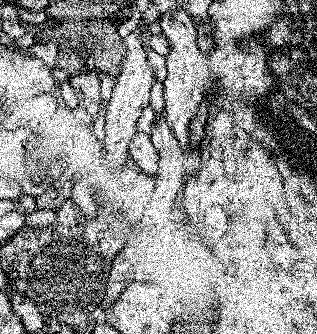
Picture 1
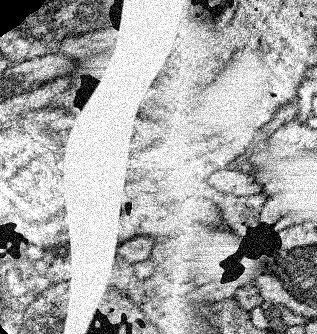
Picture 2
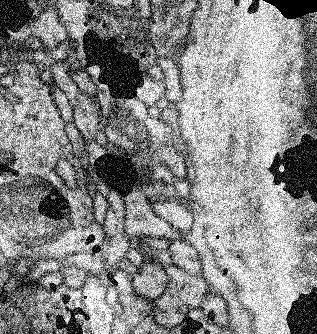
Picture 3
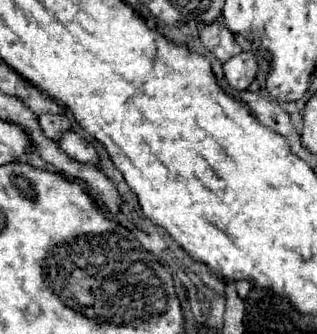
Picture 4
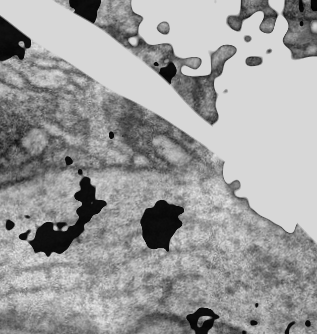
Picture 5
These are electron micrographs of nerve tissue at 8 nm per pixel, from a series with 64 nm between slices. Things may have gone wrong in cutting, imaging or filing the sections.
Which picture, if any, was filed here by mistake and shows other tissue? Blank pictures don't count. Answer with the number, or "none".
4

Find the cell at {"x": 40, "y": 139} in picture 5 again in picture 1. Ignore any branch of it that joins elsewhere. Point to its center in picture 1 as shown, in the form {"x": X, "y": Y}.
{"x": 159, "y": 43}

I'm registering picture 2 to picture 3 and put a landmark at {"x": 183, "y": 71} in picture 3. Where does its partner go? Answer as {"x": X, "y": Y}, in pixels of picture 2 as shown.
{"x": 309, "y": 72}

